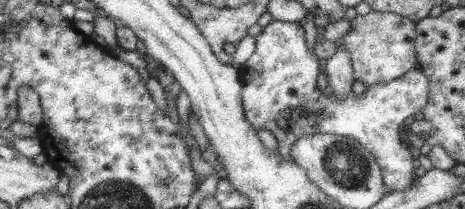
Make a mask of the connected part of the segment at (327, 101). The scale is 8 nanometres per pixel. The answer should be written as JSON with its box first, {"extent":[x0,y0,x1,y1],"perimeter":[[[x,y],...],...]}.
{"extent":[237,19,428,192],"perimeter":[[[272,19],[253,40],[255,47],[252,55],[237,68],[240,80],[243,82],[240,90],[241,108],[244,109],[245,120],[255,133],[263,128],[273,134],[277,142],[276,153],[281,160],[292,160],[290,156],[292,145],[306,134],[336,134],[354,138],[371,153],[380,166],[382,183],[387,192],[405,190],[408,186],[412,186],[412,182],[416,182],[417,174],[413,172],[411,154],[399,142],[399,128],[405,118],[419,112],[428,102],[428,77],[424,73],[413,68],[389,82],[366,87],[361,95],[349,91],[342,99],[336,99],[335,95],[319,90],[315,85],[319,76],[319,62],[315,60],[314,54],[309,54],[307,44],[303,40],[303,27],[299,26],[299,23]]]}

